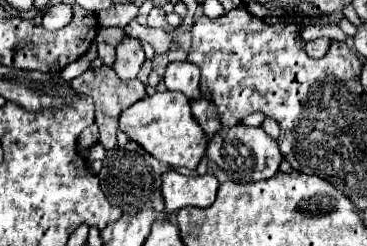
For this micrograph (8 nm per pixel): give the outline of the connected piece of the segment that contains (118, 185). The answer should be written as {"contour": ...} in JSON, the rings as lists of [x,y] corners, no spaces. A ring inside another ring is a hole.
{"contour":[[[129,140],[125,146],[119,146],[119,148],[105,152],[99,178],[101,178],[101,188],[107,194],[107,200],[111,204],[119,206],[123,212],[135,214],[135,212],[145,210],[145,208],[161,212],[163,210],[163,196],[161,196],[159,188],[161,188],[161,174],[167,170],[169,170],[167,164],[155,160],[137,142]],[[113,176],[115,176],[115,180],[113,180]],[[113,190],[115,190],[115,194],[113,194]]]}

